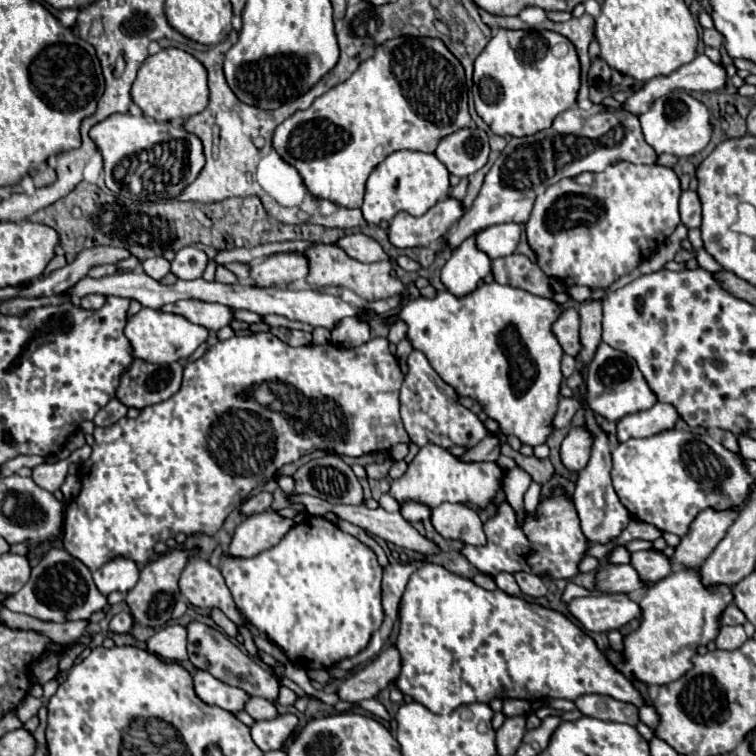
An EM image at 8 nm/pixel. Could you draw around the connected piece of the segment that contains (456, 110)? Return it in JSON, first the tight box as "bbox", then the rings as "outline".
{"bbox":[272,37,470,209],"outline":[[[396,37],[378,45],[368,61],[364,61],[344,83],[314,99],[310,109],[296,111],[282,121],[272,135],[272,147],[300,173],[306,189],[314,197],[328,199],[338,207],[358,209],[362,207],[364,183],[370,171],[390,153],[400,149],[434,153],[440,139],[462,127],[470,127],[470,121],[464,67],[450,49],[440,39]]]}

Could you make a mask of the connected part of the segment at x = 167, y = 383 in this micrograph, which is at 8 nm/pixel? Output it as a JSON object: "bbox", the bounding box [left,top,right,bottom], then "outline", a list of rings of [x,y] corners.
{"bbox":[116,359,182,409],"outline":[[[134,359],[128,371],[122,373],[116,389],[116,399],[126,407],[144,409],[160,401],[170,399],[182,383],[182,365],[164,363],[154,365],[148,361]]]}

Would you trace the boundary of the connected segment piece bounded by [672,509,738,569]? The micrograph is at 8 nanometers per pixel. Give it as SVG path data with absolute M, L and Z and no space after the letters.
M704 509L698 513L698 517L690 523L688 533L682 537L682 543L676 547L672 561L692 569L700 567L722 541L726 529L734 523L736 517L738 509L722 509L722 513L718 513L718 509Z

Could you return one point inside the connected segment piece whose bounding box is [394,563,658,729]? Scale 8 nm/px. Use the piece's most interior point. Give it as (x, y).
(459, 644)

